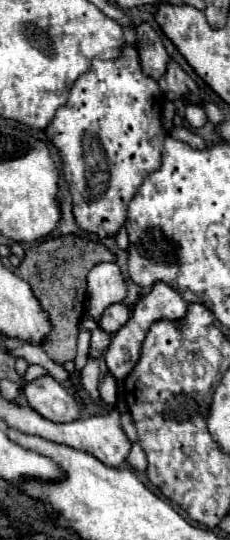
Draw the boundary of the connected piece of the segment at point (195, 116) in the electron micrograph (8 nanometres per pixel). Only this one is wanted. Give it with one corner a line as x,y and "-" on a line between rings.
187,105
187,111
185,111
185,119
191,127
203,127
207,123
207,115
201,107
195,107
195,105

